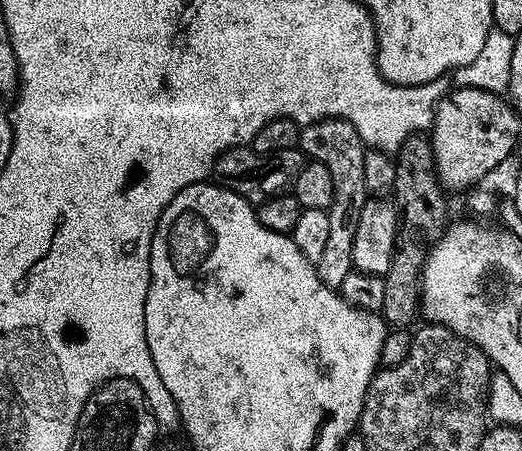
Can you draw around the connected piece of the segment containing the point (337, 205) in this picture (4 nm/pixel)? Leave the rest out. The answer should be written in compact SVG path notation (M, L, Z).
M339 118L321 119L318 123L305 124L300 131L300 147L313 162L320 165L328 165L328 173L332 173L334 196L332 197L332 205L329 210L330 230L328 242L324 249L324 257L320 257L320 261L316 266L318 268L318 276L323 285L338 289L341 288L344 277L348 277L348 273L354 270L352 245L356 241L356 225L360 221L360 209L364 209L368 198L366 182L364 181L364 157L366 156L367 148L363 144L360 133L356 133L354 126L348 120Z

